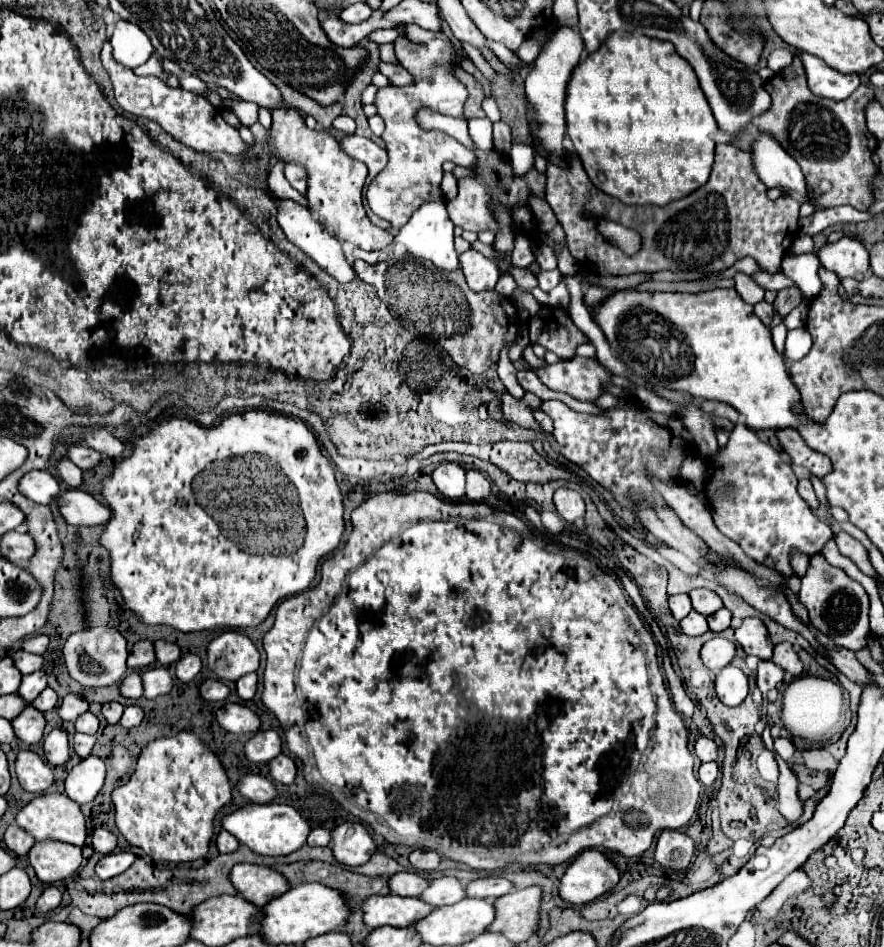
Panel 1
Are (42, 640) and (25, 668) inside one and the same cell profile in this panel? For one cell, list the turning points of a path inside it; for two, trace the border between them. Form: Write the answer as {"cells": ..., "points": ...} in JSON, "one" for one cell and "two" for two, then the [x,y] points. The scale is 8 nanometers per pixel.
{"cells":"two","points":[[18,646],[21,649],[23,649],[24,652],[36,653],[43,656]]}

